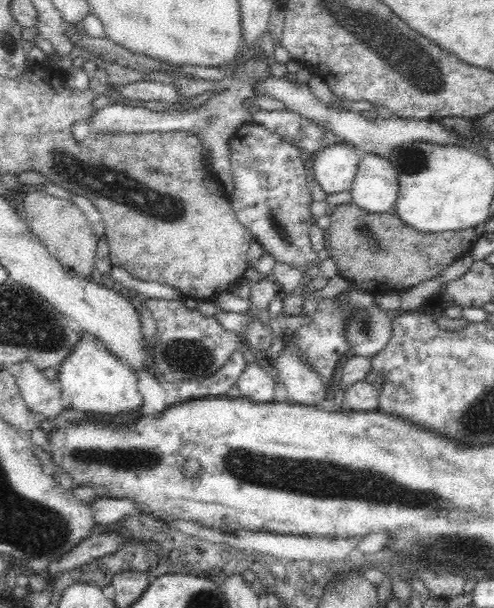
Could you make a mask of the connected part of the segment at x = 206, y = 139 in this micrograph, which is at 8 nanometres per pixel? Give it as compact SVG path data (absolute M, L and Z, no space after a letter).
M258 49L257 53L252 53L247 57L241 72L229 79L229 86L218 95L212 96L206 103L195 108L174 112L168 111L151 111L142 107L132 107L132 105L108 104L101 109L92 113L86 121L78 121L70 127L70 134L76 142L85 140L92 134L111 134L111 133L144 133L144 132L167 132L167 131L184 131L196 135L200 140L204 151L208 155L204 155L206 167L216 177L218 187L224 190L228 199L235 191L235 181L233 178L231 164L231 149L229 148L230 138L233 133L246 122L252 123L253 115L244 108L244 100L252 92L252 85L258 83L260 79L268 77L268 65L266 65L263 55Z

